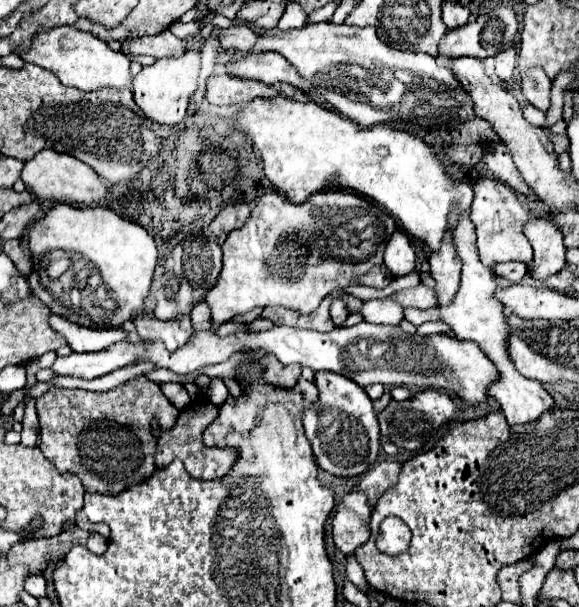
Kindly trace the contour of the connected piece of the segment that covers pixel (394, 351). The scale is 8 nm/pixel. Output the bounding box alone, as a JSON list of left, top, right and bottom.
[51,322,495,404]

